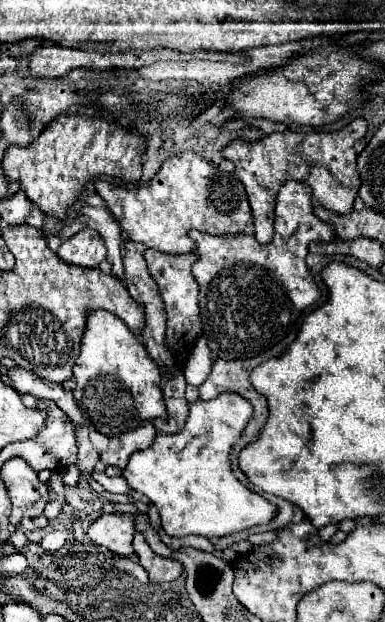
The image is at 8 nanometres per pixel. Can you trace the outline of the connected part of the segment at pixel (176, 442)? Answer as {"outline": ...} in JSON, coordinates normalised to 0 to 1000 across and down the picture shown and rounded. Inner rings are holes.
{"outline":[[[582,633],[540,646],[509,643],[488,653],[488,675],[473,695],[447,701],[405,698],[405,707],[390,720],[358,723],[338,733],[317,765],[327,768],[343,788],[374,791],[390,801],[390,807],[410,817],[421,849],[436,862],[473,865],[494,859],[519,859],[535,865],[571,865],[670,842],[696,842],[696,836],[712,830],[717,814],[686,804],[675,794],[660,794],[639,781],[629,781],[597,756],[597,723],[608,711],[623,704],[649,672],[655,650],[618,633]]]}

